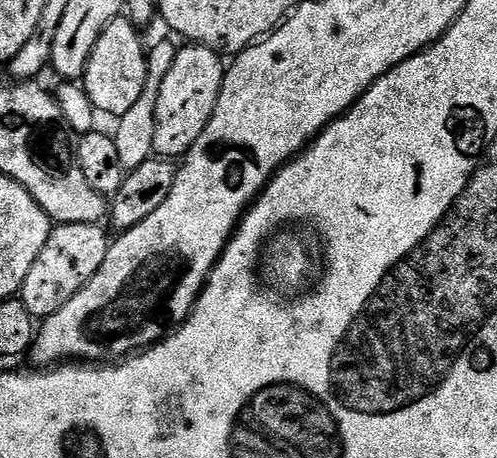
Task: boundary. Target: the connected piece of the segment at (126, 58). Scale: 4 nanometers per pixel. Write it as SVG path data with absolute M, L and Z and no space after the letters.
M121 17L110 21L110 25L102 29L98 41L94 41L90 61L84 70L82 86L101 116L104 114L121 117L128 113L137 104L138 97L142 96L147 79L148 51L139 34L141 35L141 32L131 19Z

